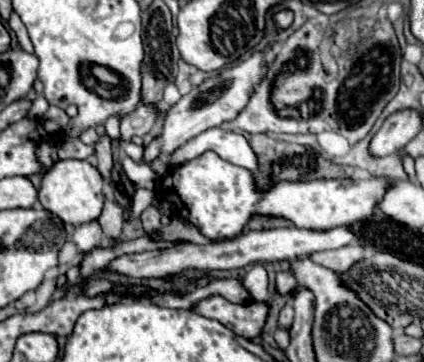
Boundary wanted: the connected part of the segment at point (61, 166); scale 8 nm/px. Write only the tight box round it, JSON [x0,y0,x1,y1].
[39,160,103,226]

